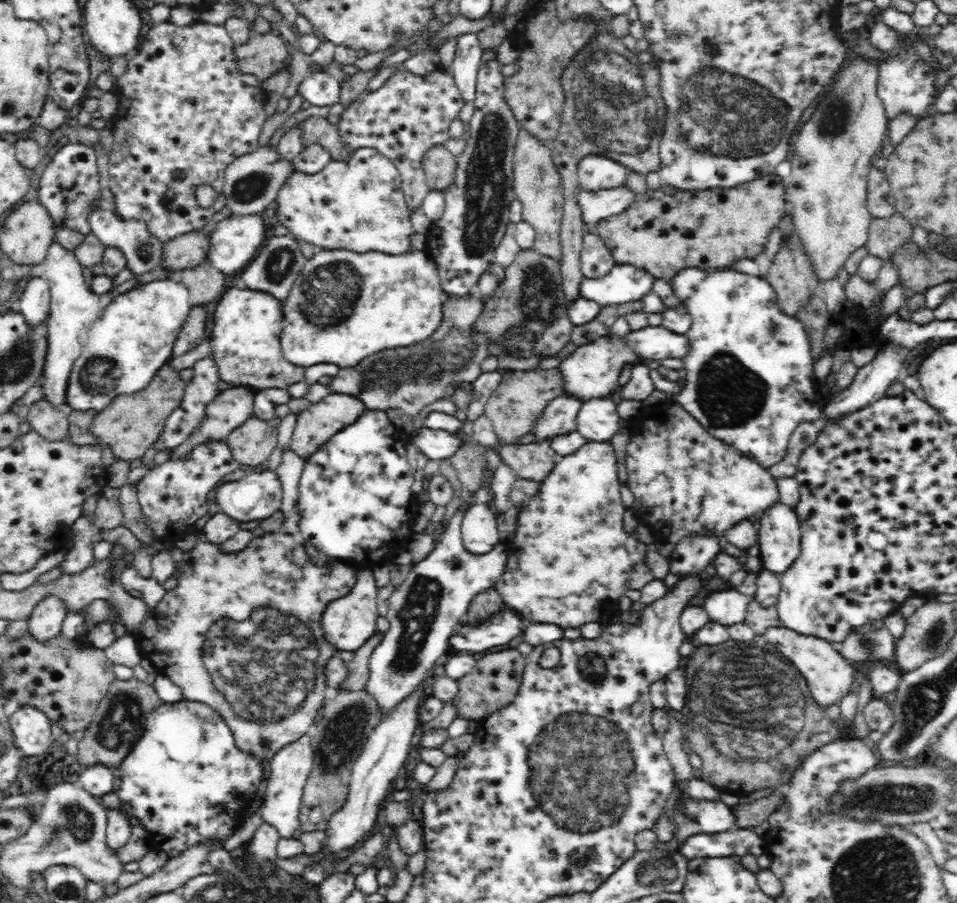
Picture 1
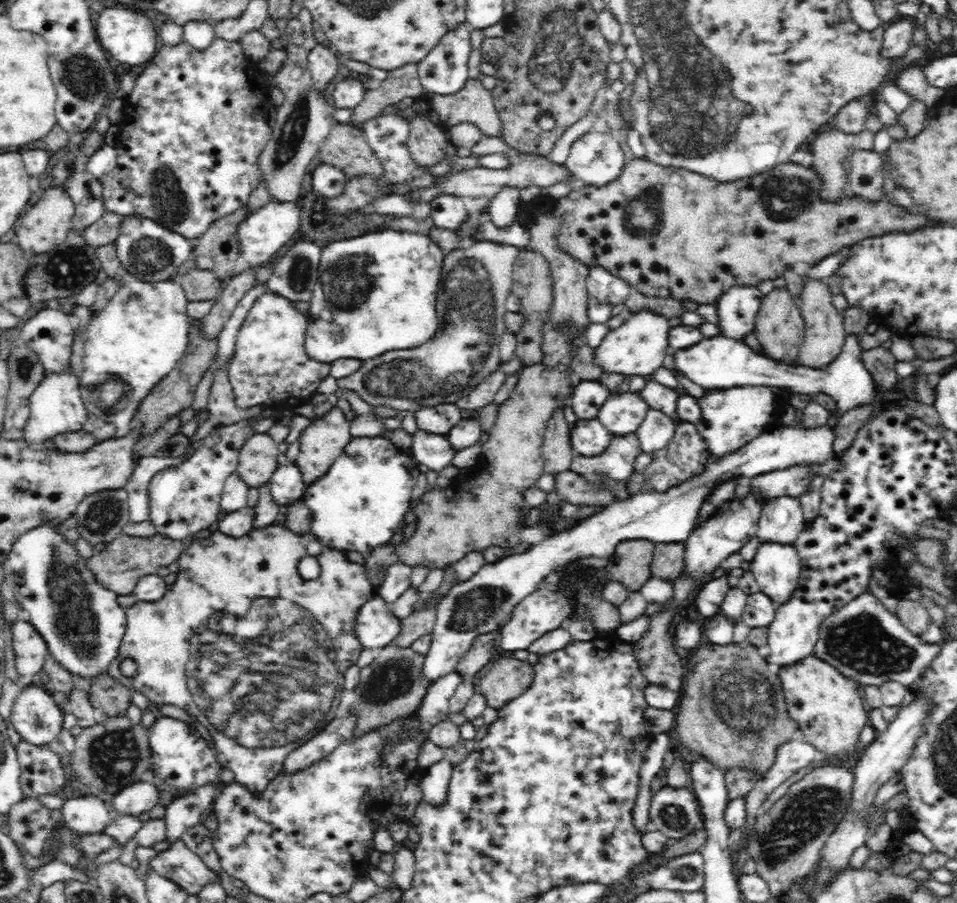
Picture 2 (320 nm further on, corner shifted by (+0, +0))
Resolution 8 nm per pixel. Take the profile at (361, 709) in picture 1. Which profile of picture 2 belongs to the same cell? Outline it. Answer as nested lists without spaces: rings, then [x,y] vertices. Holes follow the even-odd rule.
[[[392,644],[377,650],[372,664],[359,670],[361,682],[353,688],[354,704],[348,706],[347,715],[353,716],[356,722],[350,740],[362,738],[364,734],[413,716],[427,694],[427,686],[430,685],[421,676],[423,660],[424,656],[409,648],[398,648]]]

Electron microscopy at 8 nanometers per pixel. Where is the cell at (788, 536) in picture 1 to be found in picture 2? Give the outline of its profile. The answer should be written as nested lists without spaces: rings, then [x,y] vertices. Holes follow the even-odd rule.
[[[761,542],[750,565],[751,572],[760,585],[760,591],[766,593],[774,603],[787,601],[797,589],[801,561],[794,544]]]

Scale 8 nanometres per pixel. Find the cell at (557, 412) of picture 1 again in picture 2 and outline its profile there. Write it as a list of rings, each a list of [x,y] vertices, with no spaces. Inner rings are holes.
[[[578,380],[571,396],[570,408],[579,420],[591,420],[609,396],[612,396],[612,392],[597,380]]]

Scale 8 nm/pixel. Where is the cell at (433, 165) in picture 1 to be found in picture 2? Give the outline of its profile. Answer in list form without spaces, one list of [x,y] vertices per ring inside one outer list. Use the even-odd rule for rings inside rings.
[[[424,116],[414,118],[412,125],[407,147],[419,167],[430,170],[448,158],[446,150],[450,141],[442,125],[432,123]]]

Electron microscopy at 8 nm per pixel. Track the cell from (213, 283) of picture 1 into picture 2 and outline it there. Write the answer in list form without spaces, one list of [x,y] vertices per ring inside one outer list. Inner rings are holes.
[[[194,268],[177,279],[188,301],[212,300],[220,290],[221,279],[212,271]]]

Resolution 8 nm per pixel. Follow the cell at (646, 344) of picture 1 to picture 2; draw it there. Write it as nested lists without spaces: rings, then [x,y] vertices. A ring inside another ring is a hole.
[[[847,334],[841,353],[824,368],[816,369],[807,366],[794,366],[793,364],[777,361],[764,354],[755,352],[743,341],[717,335],[704,338],[696,344],[690,345],[686,350],[674,350],[674,366],[686,378],[699,384],[705,390],[725,389],[732,385],[772,385],[790,390],[798,394],[828,393],[836,405],[838,412],[831,414],[826,424],[828,428],[835,428],[838,420],[844,413],[852,408],[872,403],[878,408],[881,398],[875,394],[872,377],[869,376],[861,359],[860,335]]]

